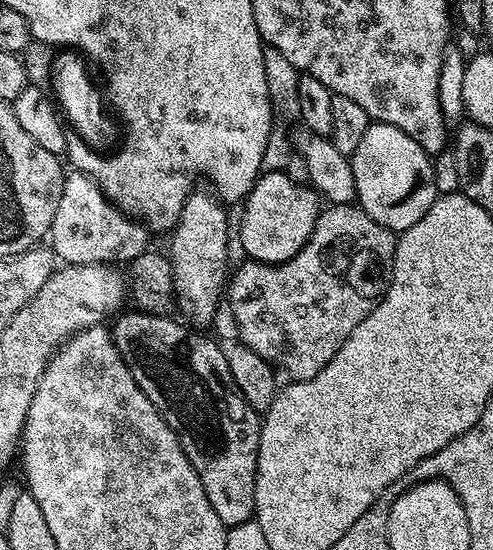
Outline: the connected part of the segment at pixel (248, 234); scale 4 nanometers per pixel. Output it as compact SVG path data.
M286 170L267 171L255 180L253 189L248 193L241 210L243 210L243 216L239 219L237 232L241 239L244 256L256 263L287 263L309 241L315 223L319 219L321 199L306 182L291 179Z

